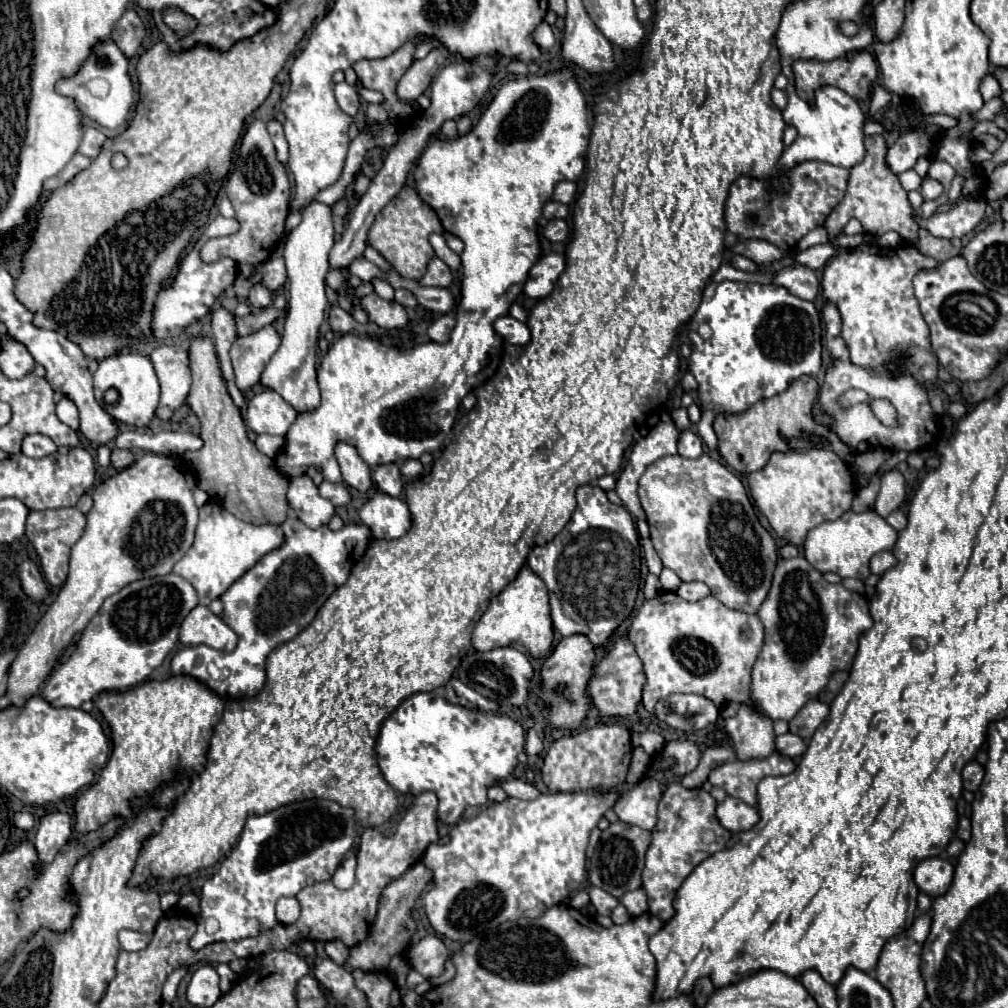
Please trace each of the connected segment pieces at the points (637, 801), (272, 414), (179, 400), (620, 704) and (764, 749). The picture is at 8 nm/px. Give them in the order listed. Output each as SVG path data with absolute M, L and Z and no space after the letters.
M654 776L644 778L638 786L622 792L614 804L616 816L626 822L640 826L644 830L652 830L656 824L656 806L662 798L662 786Z
M262 390L250 398L244 422L256 434L284 436L296 416L298 412L280 394L274 390Z
M160 344L152 350L150 360L156 368L162 386L162 396L160 396L160 406L156 410L156 416L160 420L170 420L170 416L184 404L190 392L192 374L190 374L188 350L180 346Z
M616 638L614 644L608 646L608 652L602 656L602 660L594 666L594 672L588 682L588 694L594 708L598 708L600 714L632 716L638 710L638 704L642 702L644 682L646 676L642 670L642 660L638 658L634 644L628 638Z
M750 700L740 704L734 718L724 720L724 728L740 760L766 758L774 752L772 720L758 712Z

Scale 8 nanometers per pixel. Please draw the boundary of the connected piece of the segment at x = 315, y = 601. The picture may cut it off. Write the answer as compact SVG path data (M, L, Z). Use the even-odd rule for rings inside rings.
M286 518L282 522L282 530L286 534L286 542L284 546L280 546L278 550L272 550L270 554L266 554L260 562L254 564L254 568L250 568L242 578L238 578L224 594L222 594L222 614L220 620L226 620L228 626L238 634L238 646L234 652L218 652L214 648L208 648L204 644L200 646L188 646L184 650L180 650L172 662L172 674L174 676L192 676L196 680L200 680L202 684L206 684L210 690L214 690L218 696L230 696L230 698L254 698L254 694L258 694L258 690L262 690L264 682L266 682L266 658L268 654L282 642L292 640L294 636L298 636L316 616L318 608L326 602L326 598L346 582L352 566L358 562L358 558L362 558L362 554L368 548L370 542L370 530L364 524L346 524L342 530L332 532L328 526L320 526L316 530L310 530L302 520L298 518ZM214 662L216 666L226 666L228 668L228 678L222 682L216 682L210 674L208 674L208 664Z

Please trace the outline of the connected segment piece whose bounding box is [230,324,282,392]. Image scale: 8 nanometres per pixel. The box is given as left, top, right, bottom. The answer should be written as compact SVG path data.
M272 324L260 328L252 336L236 338L236 342L232 344L230 356L232 356L234 374L236 374L236 386L242 392L248 392L256 386L262 370L266 368L272 354L278 350L280 342L282 338Z

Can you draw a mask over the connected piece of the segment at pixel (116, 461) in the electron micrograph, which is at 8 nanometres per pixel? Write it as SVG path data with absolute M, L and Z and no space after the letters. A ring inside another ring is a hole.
M120 448L114 450L114 454L112 454L112 464L114 464L114 468L122 470L122 468L130 466L132 462L134 462L134 458L132 458L132 454L130 454L128 450L120 450Z

